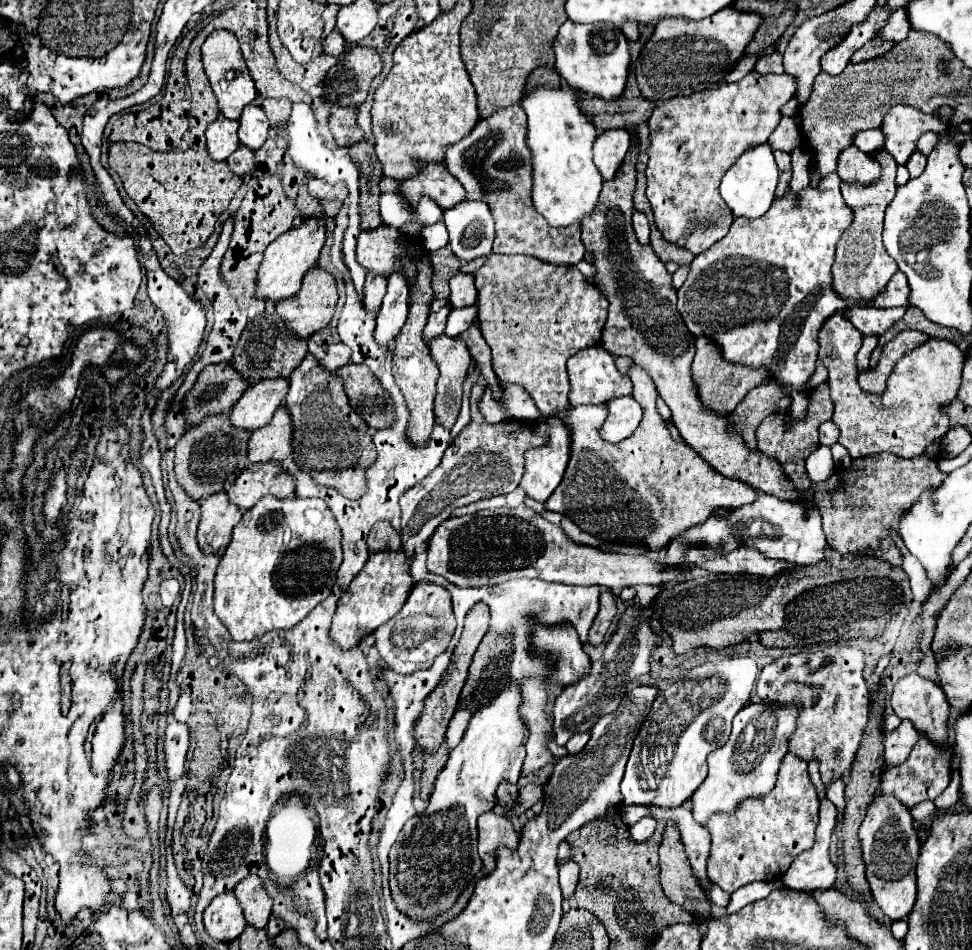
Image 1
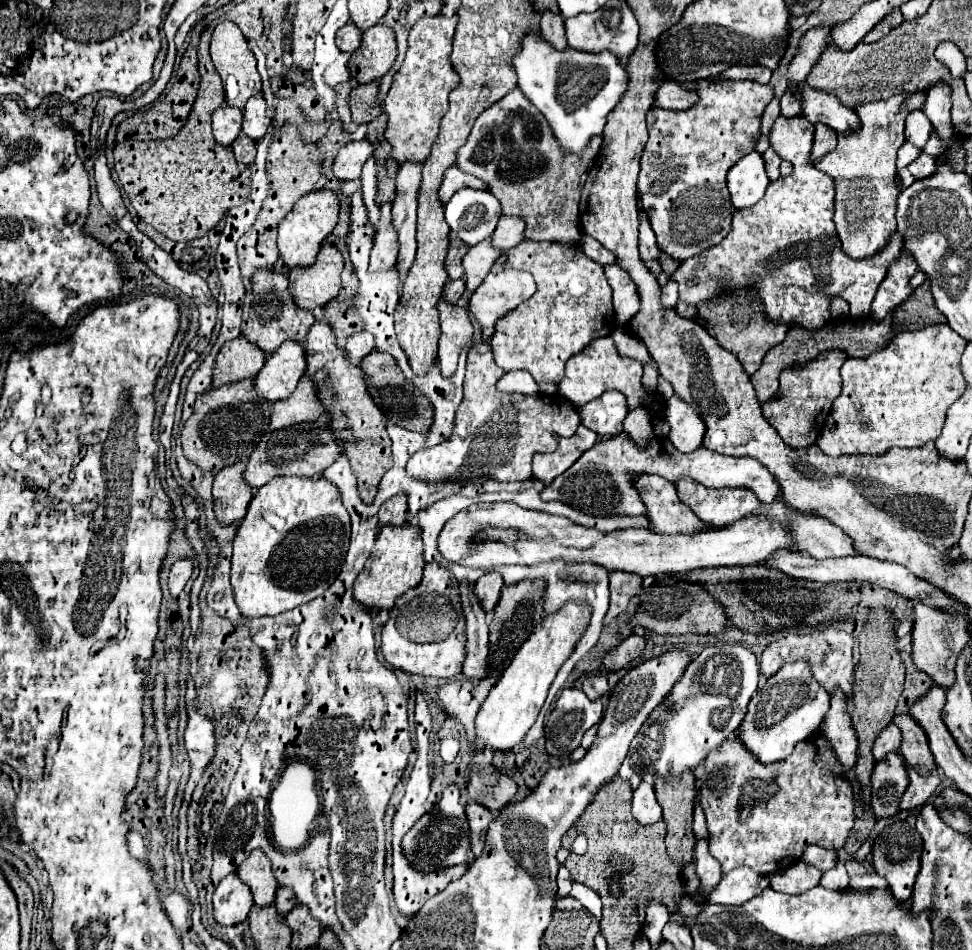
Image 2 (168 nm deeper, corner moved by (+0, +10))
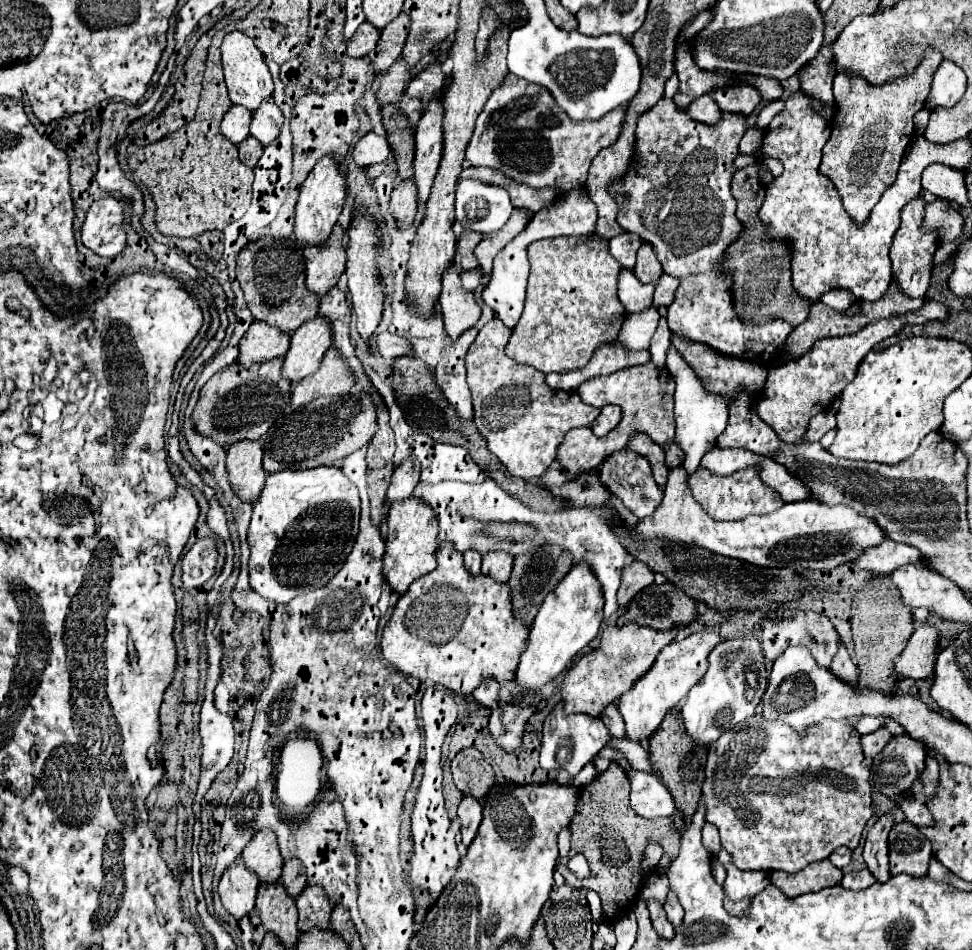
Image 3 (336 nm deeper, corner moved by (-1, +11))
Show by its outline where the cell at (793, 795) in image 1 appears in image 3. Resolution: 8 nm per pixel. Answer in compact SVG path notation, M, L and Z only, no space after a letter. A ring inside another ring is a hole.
M753 714L745 724L739 724L737 728L723 732L717 742L709 746L709 758L707 758L707 768L705 768L705 782L703 782L703 802L707 806L707 822L715 824L721 834L721 844L723 848L731 854L733 862L741 870L783 870L783 872L799 872L811 862L825 860L829 854L839 848L847 846L851 850L857 848L861 840L861 832L867 824L867 820L873 816L871 810L871 782L869 782L869 768L865 766L865 756L861 752L859 744L859 732L849 732L849 722L847 720L821 720L821 724L815 724L809 728L809 732L797 734L789 724L781 720L767 720L761 714Z

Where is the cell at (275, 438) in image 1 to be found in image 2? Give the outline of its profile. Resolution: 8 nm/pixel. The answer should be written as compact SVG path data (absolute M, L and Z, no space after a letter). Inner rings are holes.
M302 377L298 387L288 399L276 401L272 405L272 417L268 429L278 431L296 423L314 423L322 413L324 411L316 397L314 383L310 381L310 377Z

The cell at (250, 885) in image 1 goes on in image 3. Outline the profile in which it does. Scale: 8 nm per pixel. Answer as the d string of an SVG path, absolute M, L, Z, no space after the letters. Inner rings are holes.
M259 830L249 844L243 848L245 864L259 876L261 882L275 882L281 876L283 860L277 844L277 836L273 830Z

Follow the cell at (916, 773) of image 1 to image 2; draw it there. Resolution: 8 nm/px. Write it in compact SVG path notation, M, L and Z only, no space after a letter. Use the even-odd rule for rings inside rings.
M906 765L908 769L908 777L910 777L910 783L908 783L908 789L906 793L902 795L900 799L900 809L910 809L910 807L920 807L924 803L928 803L936 793L938 793L938 787L940 787L940 777L938 777L938 771L932 771L928 775L920 775L914 767Z

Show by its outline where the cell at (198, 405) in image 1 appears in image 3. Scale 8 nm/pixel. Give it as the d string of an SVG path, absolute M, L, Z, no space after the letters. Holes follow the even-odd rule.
M255 320L241 340L241 352L237 362L251 366L253 362L267 362L285 356L289 350L289 336L279 328L273 328L261 320Z

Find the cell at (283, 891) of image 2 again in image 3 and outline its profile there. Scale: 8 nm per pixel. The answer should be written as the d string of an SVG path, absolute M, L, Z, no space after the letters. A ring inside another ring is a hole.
M289 860L283 864L283 874L281 874L281 882L285 884L289 896L297 896L301 894L301 890L307 886L307 876L305 876L305 868L299 860Z

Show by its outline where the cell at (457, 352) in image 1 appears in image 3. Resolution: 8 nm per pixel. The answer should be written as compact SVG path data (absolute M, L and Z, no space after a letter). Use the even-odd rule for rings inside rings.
M455 260L443 274L443 290L439 294L439 306L445 320L445 328L451 338L457 338L467 328L475 326L481 316L481 306L475 302L475 294L461 284L461 272Z

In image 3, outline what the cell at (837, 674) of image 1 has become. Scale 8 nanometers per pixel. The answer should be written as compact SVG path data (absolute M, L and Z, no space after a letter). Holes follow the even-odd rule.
M785 610L777 618L765 618L761 624L761 644L767 660L775 660L789 646L805 646L811 650L813 658L823 668L829 668L833 656L837 654L837 642L839 642L839 634L831 624L831 620L813 610L793 610L791 614L789 610Z

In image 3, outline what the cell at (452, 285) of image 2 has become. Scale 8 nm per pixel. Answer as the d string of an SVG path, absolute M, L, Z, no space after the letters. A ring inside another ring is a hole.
M481 268L465 270L465 272L461 274L461 280L463 280L463 286L465 286L467 290L475 290L475 288L481 284L481 280L483 280L483 272L481 272Z

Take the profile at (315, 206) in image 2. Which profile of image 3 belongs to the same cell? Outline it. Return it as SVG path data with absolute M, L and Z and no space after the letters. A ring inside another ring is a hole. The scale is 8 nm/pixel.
M333 156L321 158L315 168L311 170L311 174L307 176L301 194L299 194L299 202L297 202L297 210L295 210L295 236L299 242L303 244L321 244L329 238L343 206L345 206L345 194L347 194L347 176L345 172L339 170L339 164L333 162Z

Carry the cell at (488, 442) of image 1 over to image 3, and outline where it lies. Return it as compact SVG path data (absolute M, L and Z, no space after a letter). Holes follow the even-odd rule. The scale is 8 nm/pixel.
M499 318L485 324L465 356L467 382L473 394L473 410L479 432L487 438L489 450L501 460L511 476L523 480L539 478L555 460L557 448L573 428L589 428L601 408L587 406L577 392L553 390L545 384L545 374L525 364L515 364L505 356L511 330Z

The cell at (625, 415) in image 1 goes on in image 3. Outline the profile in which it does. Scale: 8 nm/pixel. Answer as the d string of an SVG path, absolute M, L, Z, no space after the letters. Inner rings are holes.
M603 406L601 414L593 422L591 430L595 436L607 436L609 430L613 430L621 422L621 408L617 406Z

